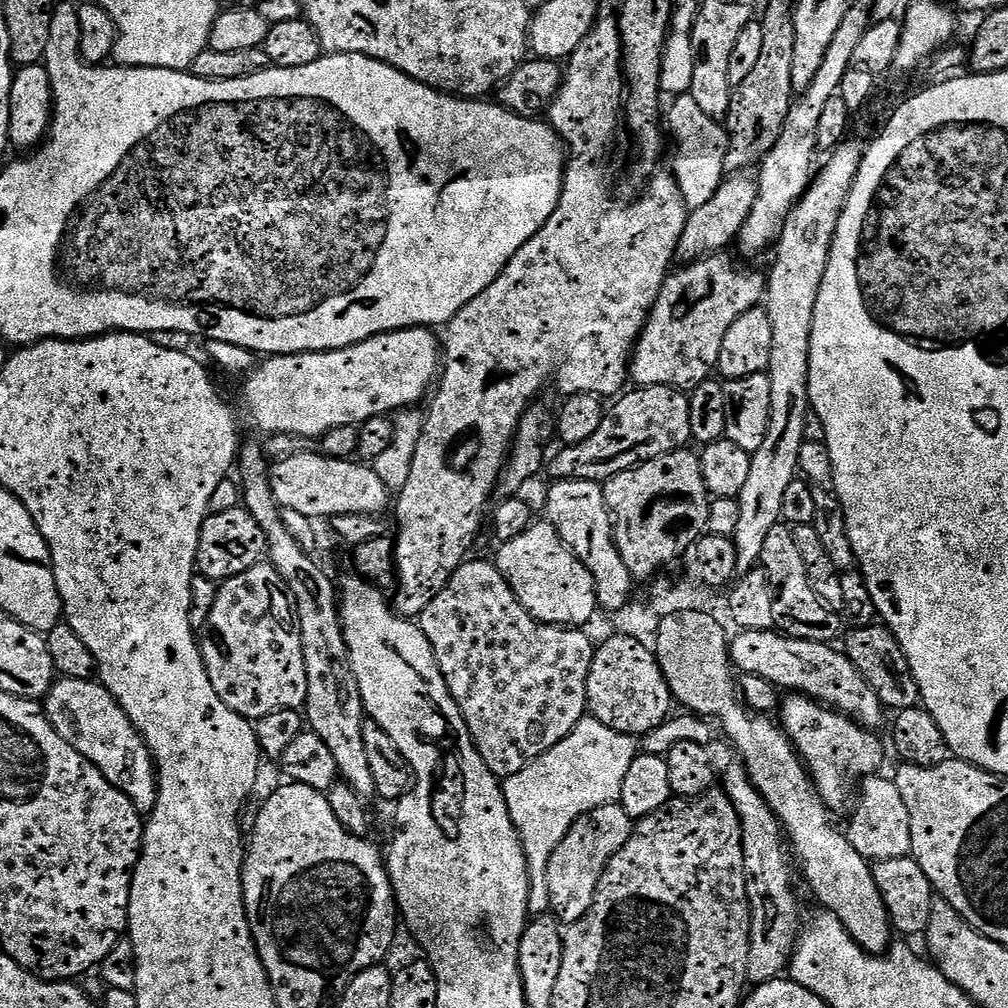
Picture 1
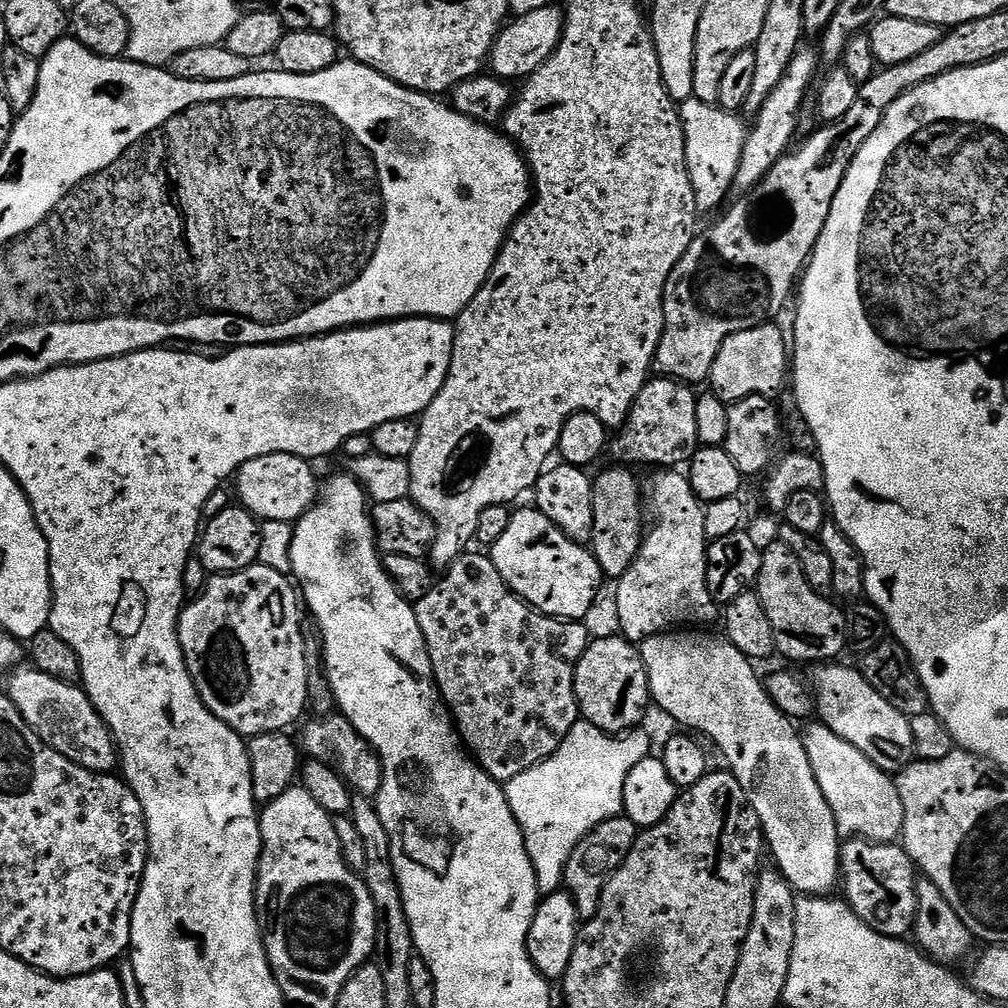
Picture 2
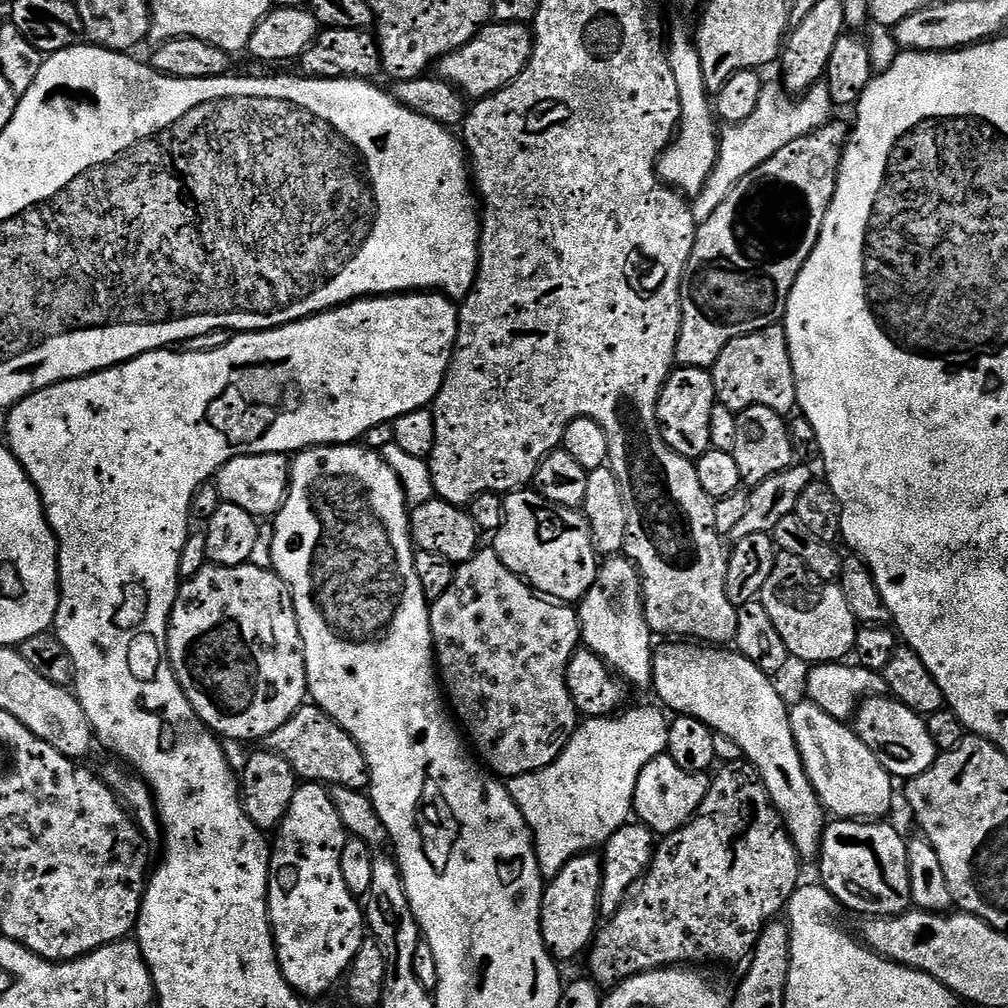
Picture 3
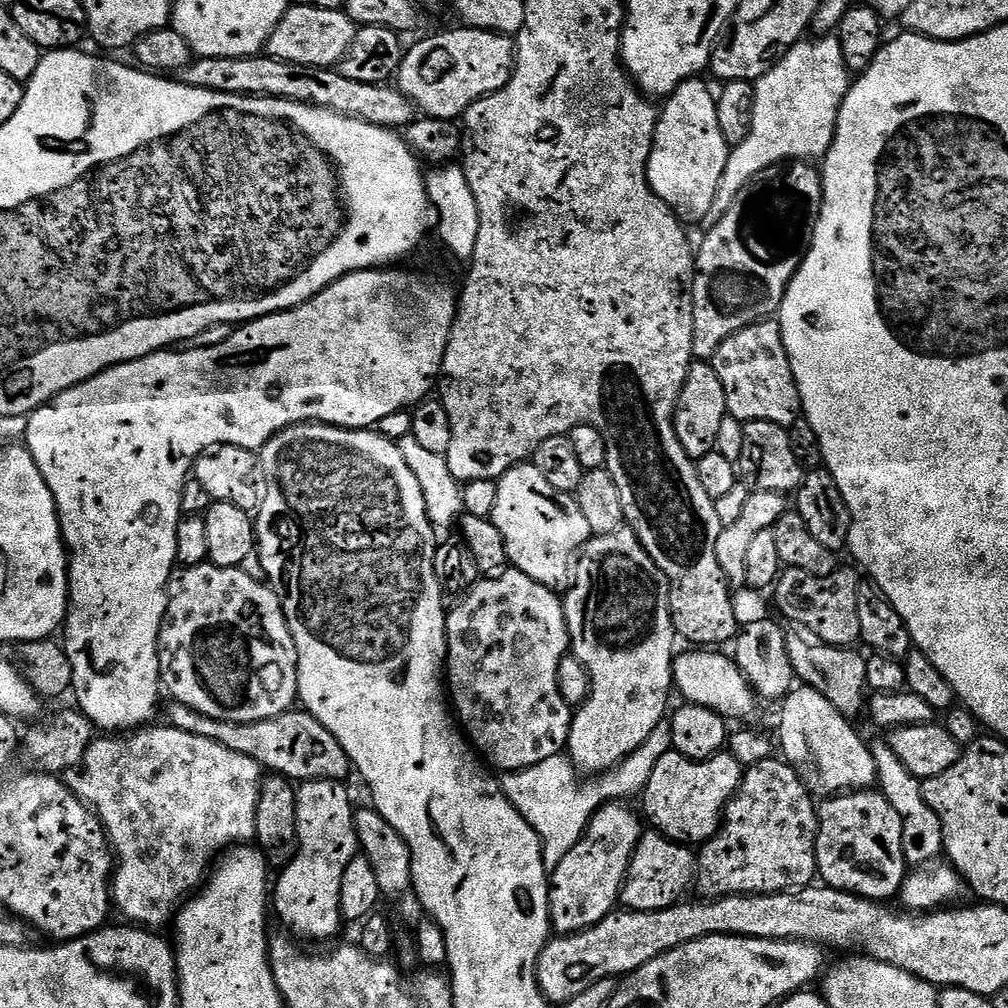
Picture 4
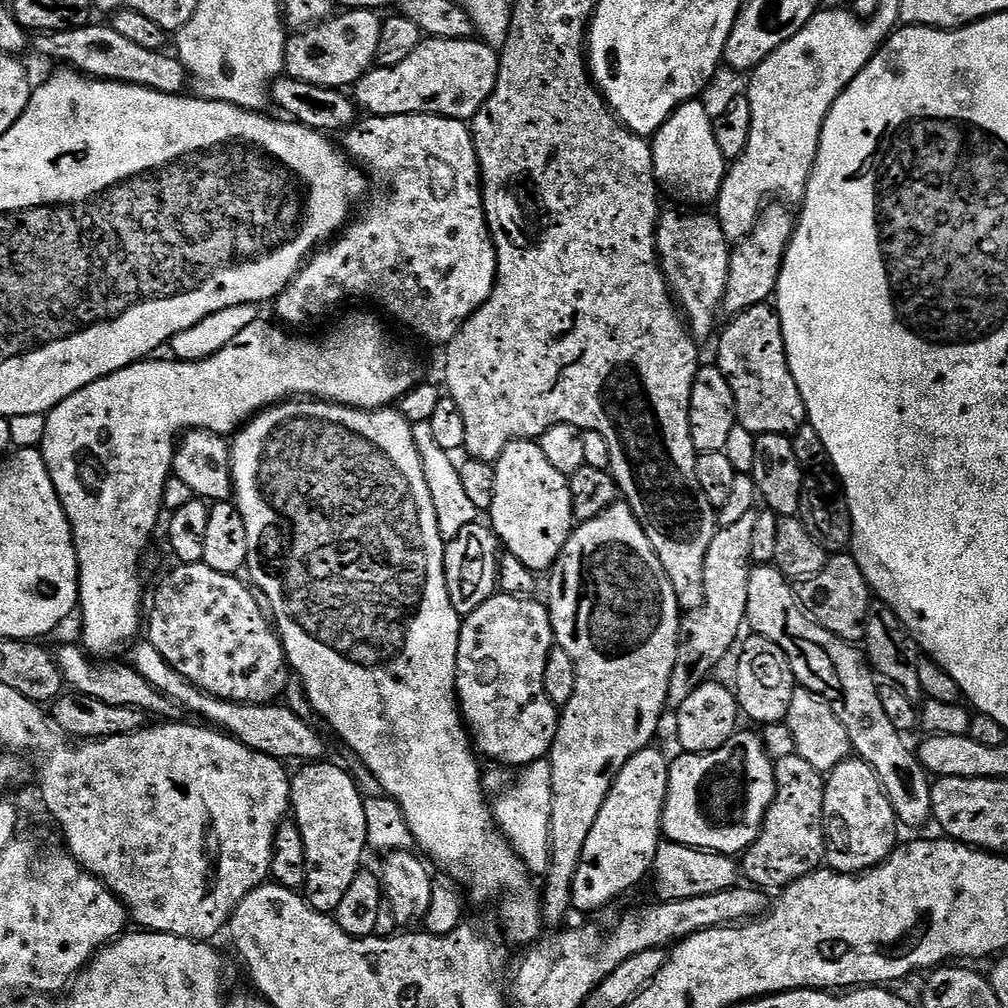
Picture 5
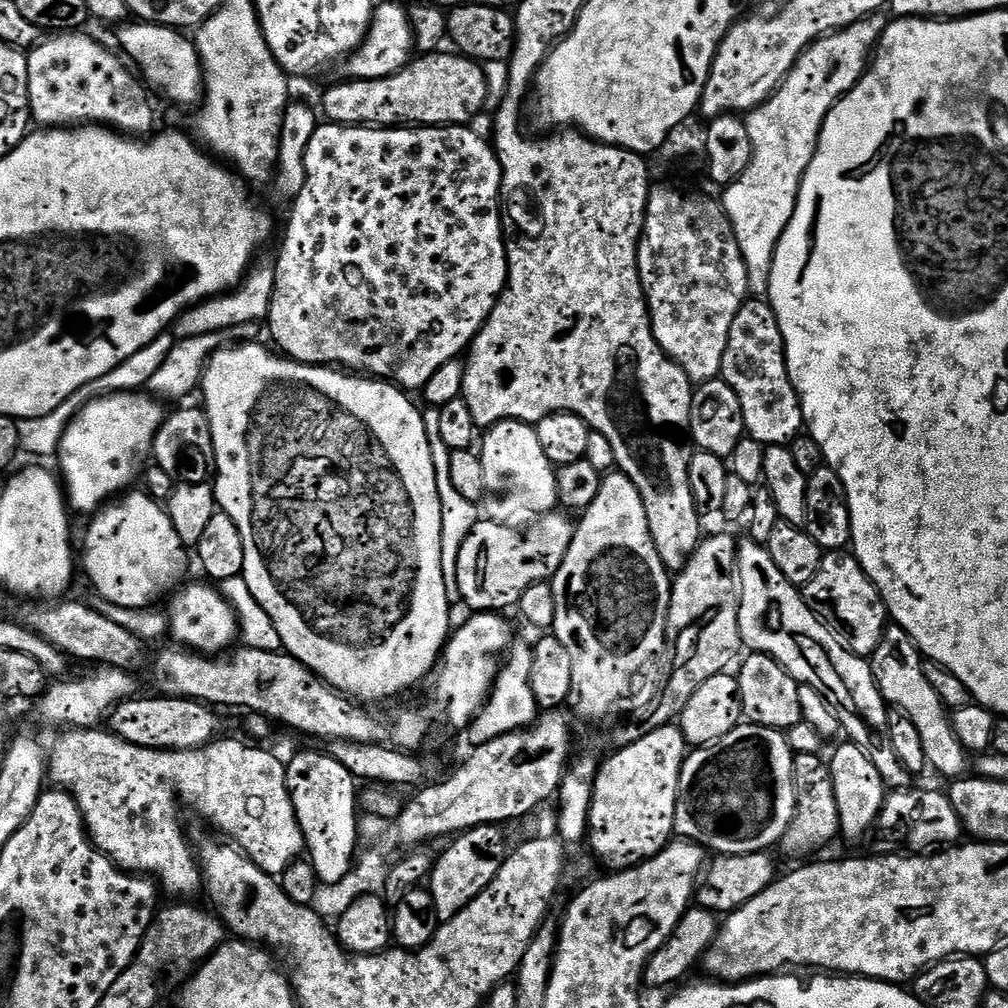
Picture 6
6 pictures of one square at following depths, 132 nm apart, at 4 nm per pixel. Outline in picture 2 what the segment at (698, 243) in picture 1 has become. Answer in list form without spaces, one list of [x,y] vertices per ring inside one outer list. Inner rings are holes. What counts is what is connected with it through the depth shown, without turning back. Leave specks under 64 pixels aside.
[[[801,46],[794,58],[790,58],[790,66],[787,67],[786,74],[782,74],[782,82],[778,82],[770,98],[763,103],[762,110],[755,113],[756,125],[753,128],[751,125],[747,133],[734,185],[737,193],[743,194],[754,187],[793,147],[797,139],[796,127],[800,124],[800,111],[804,108],[804,99],[807,98],[812,83],[813,88],[817,83],[816,71],[819,68],[822,68],[822,61],[815,47]]]

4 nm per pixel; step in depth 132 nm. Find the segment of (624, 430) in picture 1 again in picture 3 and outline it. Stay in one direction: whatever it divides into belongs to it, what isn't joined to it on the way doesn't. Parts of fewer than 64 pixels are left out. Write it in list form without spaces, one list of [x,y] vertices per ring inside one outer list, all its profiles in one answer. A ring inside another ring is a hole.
[[[673,367],[658,398],[658,426],[665,442],[687,460],[695,462],[712,447],[710,414],[716,405],[712,373],[707,368]]]

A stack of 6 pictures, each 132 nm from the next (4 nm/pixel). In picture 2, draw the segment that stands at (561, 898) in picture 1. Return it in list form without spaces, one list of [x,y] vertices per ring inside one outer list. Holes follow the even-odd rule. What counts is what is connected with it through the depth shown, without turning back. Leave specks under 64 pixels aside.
[[[621,814],[602,822],[590,835],[582,838],[582,842],[578,842],[564,871],[563,887],[574,898],[581,921],[586,922],[598,910],[604,893],[604,883],[620,867],[620,863],[634,846],[637,835],[638,829],[634,821]]]

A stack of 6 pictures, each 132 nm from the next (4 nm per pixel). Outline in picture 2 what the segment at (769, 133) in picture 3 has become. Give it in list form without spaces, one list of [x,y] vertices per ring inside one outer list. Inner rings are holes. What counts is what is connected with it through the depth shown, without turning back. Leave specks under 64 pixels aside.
[[[695,98],[679,105],[680,121],[684,127],[686,162],[690,186],[694,186],[696,207],[701,213],[712,212],[733,191],[738,164],[742,158],[746,139],[746,124],[735,112],[727,112],[716,104],[707,104]]]

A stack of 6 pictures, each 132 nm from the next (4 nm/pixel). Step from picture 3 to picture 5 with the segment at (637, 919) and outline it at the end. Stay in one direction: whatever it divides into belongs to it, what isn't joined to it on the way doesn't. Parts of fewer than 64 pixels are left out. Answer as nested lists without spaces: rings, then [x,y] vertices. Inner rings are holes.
[[[791,756],[783,766],[776,769],[776,797],[764,819],[760,837],[742,854],[742,872],[747,883],[761,890],[783,890],[789,884],[806,878],[825,863],[824,859],[824,801],[825,777],[806,758]]]

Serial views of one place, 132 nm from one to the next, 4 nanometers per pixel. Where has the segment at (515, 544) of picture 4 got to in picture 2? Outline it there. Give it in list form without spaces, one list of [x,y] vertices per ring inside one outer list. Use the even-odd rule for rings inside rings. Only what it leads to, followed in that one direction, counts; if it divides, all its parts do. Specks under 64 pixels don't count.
[[[535,506],[513,511],[506,534],[491,545],[490,555],[498,574],[528,604],[548,616],[583,621],[596,604],[600,583],[606,580],[591,547],[568,536]]]

